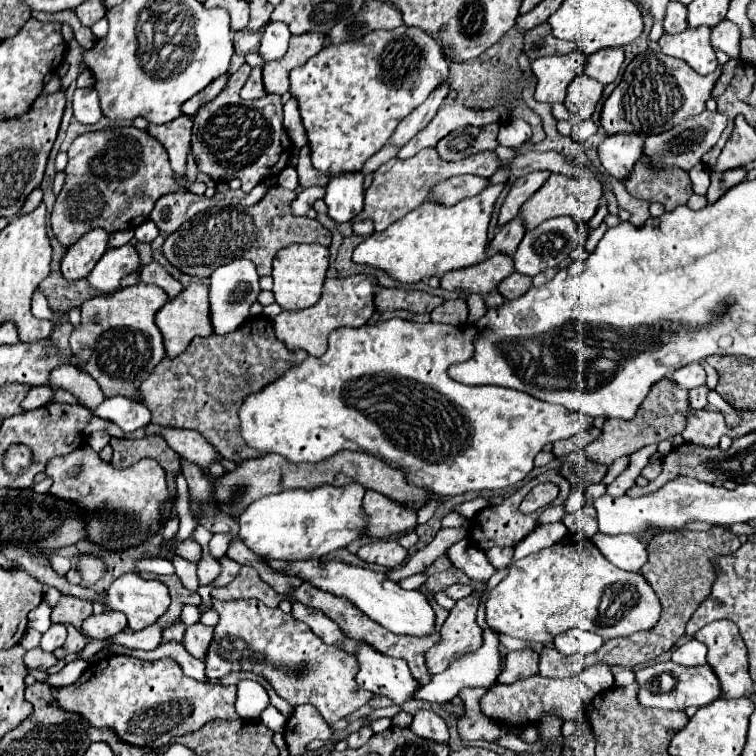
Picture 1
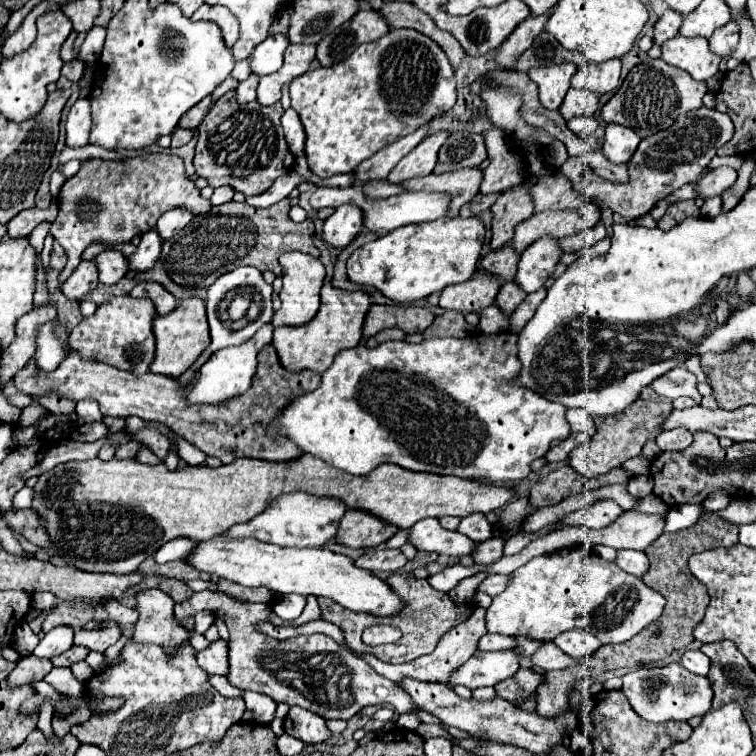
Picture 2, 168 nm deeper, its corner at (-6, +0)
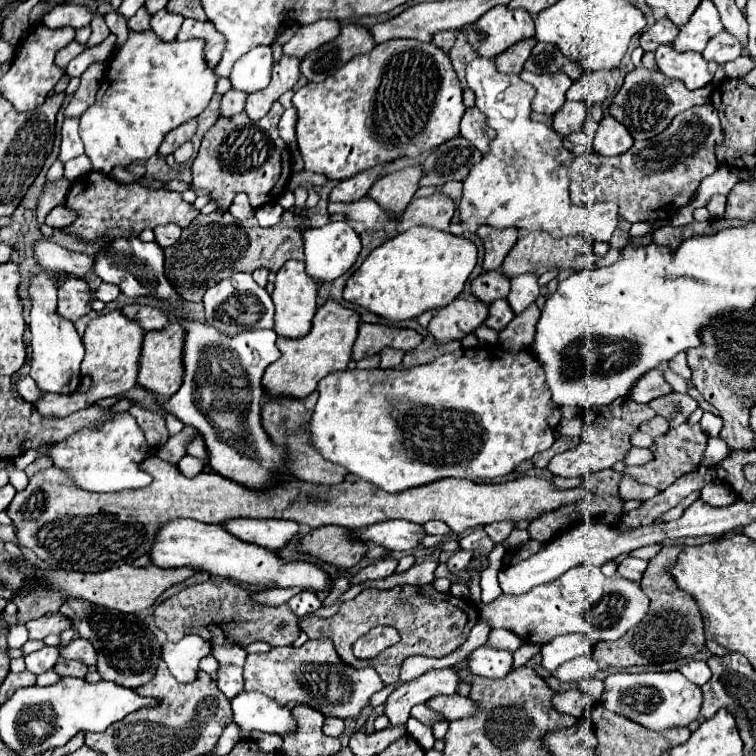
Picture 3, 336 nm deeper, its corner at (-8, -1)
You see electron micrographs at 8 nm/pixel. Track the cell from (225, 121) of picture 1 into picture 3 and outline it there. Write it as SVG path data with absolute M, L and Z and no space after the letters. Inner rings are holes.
M277 103L277 113L267 113L259 121L247 119L243 113L233 115L231 119L217 119L217 123L203 137L199 153L191 165L193 185L197 189L209 189L219 211L227 211L237 193L245 193L251 207L257 209L267 203L275 203L287 189L291 167L287 145L277 131L281 115L283 107Z

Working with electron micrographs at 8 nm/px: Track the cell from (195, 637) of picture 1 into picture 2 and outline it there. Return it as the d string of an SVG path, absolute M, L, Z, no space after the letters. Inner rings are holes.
M223 638L211 642L205 650L197 654L197 662L207 674L225 676L227 674L227 642Z

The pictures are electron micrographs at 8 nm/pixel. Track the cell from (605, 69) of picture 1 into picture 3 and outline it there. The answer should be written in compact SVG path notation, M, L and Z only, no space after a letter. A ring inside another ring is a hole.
M595 71L583 73L567 91L567 99L571 101L585 101L587 107L601 103L607 95L615 91L615 79L611 71Z

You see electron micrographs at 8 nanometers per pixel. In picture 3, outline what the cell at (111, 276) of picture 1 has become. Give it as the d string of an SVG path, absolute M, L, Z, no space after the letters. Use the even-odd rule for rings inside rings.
M41 239L39 243L35 243L33 255L35 255L37 265L47 271L61 271L61 273L69 273L75 277L83 277L85 273L91 271L93 257L67 251L49 239Z

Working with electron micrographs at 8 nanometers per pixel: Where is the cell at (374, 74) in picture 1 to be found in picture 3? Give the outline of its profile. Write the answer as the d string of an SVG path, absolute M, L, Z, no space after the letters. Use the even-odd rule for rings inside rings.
M393 39L387 43L381 43L377 47L373 47L369 53L365 55L357 55L355 59L351 59L345 67L341 67L335 75L327 77L323 83L307 83L305 87L301 87L295 95L293 95L293 107L299 113L299 121L297 121L297 143L299 143L299 151L303 155L305 161L305 169L313 171L313 173L321 173L327 179L333 181L343 181L349 179L361 171L367 171L375 165L387 163L387 161L397 161L401 157L417 157L433 147L439 147L441 143L453 139L459 135L459 121L465 113L465 105L463 105L463 97L461 97L461 83L453 71L451 59L445 51L441 51L435 43L419 43L419 41L411 41L411 39Z

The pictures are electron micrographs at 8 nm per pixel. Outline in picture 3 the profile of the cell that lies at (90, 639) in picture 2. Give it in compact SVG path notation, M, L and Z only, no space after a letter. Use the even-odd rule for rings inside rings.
M75 637L67 647L61 647L59 655L63 659L75 659L75 661L87 665L87 667L95 665L95 659L97 659L91 643L87 643L87 639L79 639L79 637Z

